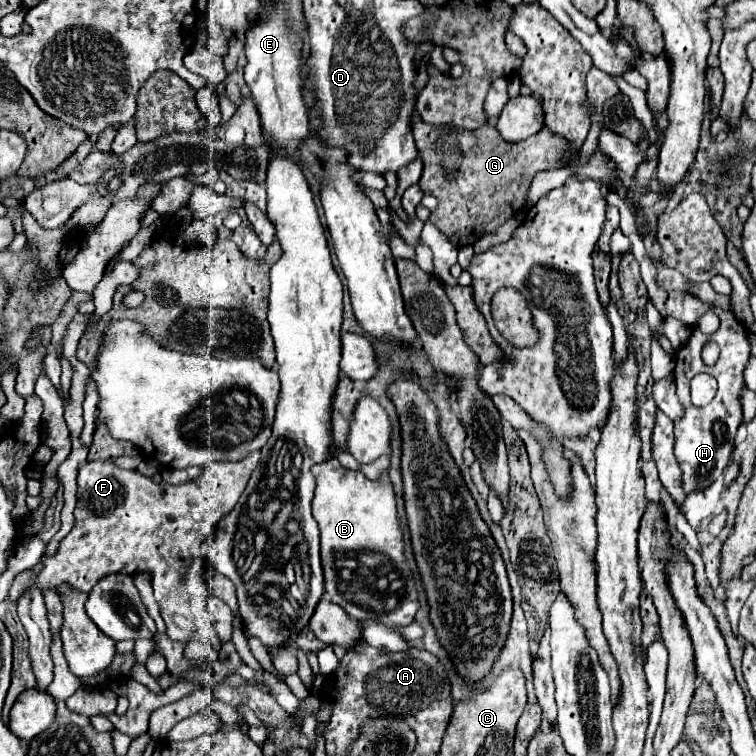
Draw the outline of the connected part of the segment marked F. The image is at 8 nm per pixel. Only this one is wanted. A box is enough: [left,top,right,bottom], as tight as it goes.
[8,452,260,642]

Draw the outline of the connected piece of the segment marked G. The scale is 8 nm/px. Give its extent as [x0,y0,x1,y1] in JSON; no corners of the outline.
[412,122,570,248]

